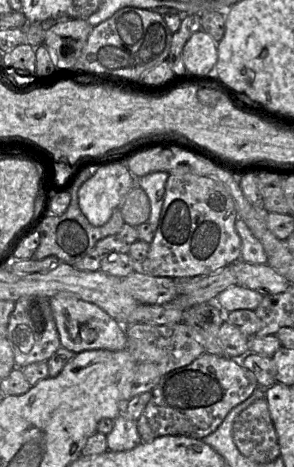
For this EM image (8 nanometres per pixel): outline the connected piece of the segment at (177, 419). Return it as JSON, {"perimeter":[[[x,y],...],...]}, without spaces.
{"perimeter":[[[204,352],[190,364],[163,375],[151,390],[151,398],[136,420],[142,442],[165,435],[203,439],[238,404],[259,386],[253,372],[234,359]]]}

